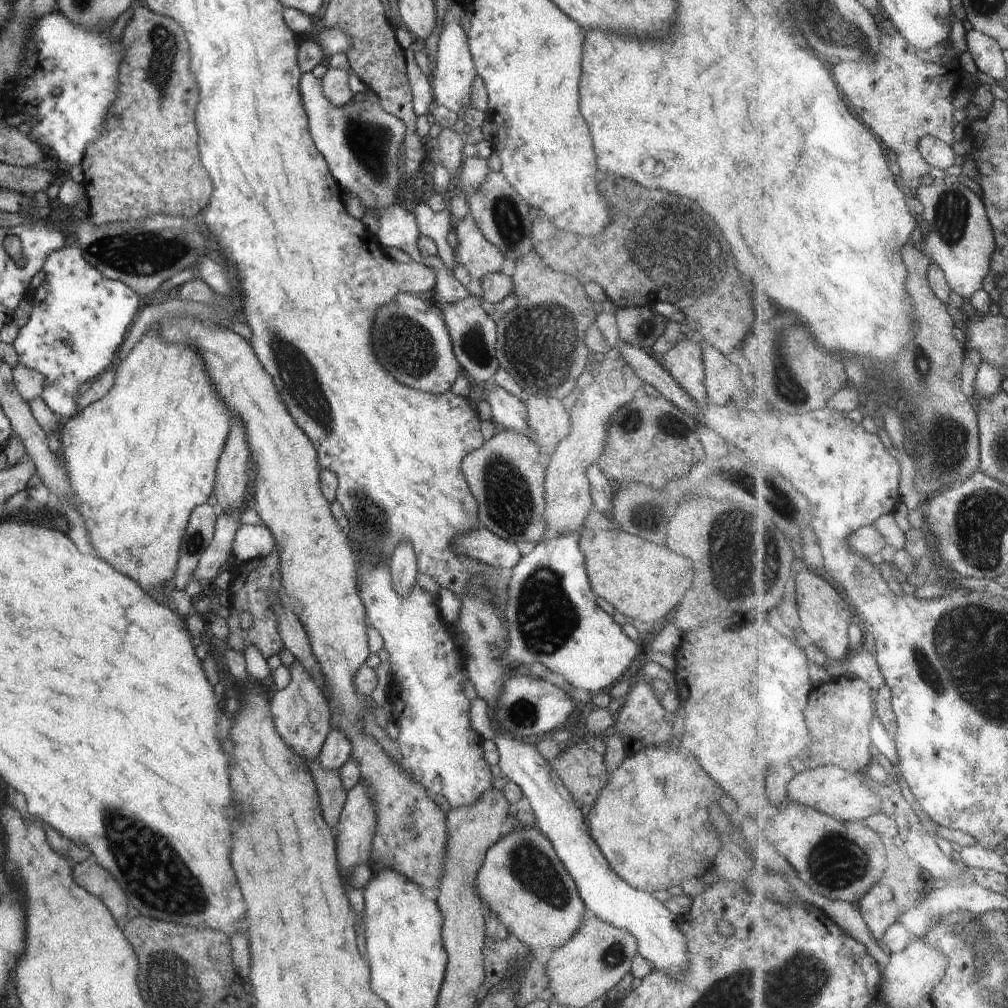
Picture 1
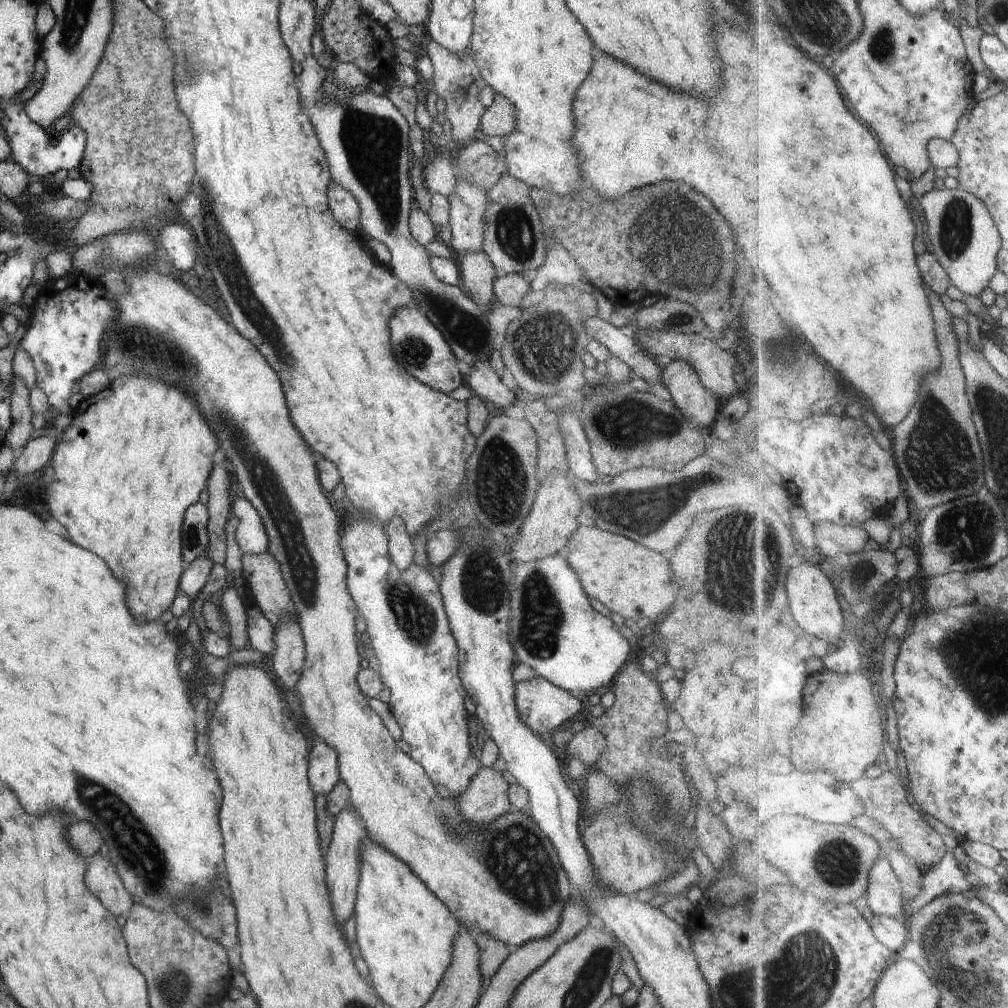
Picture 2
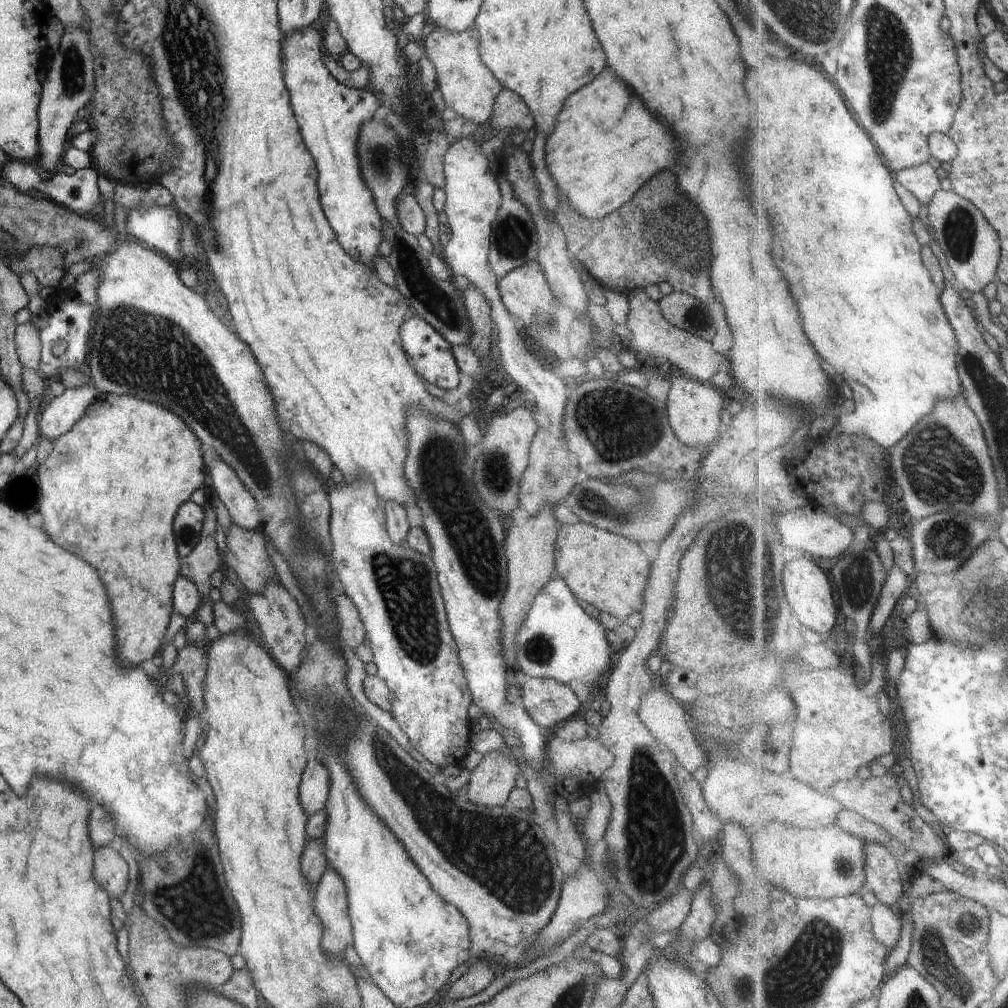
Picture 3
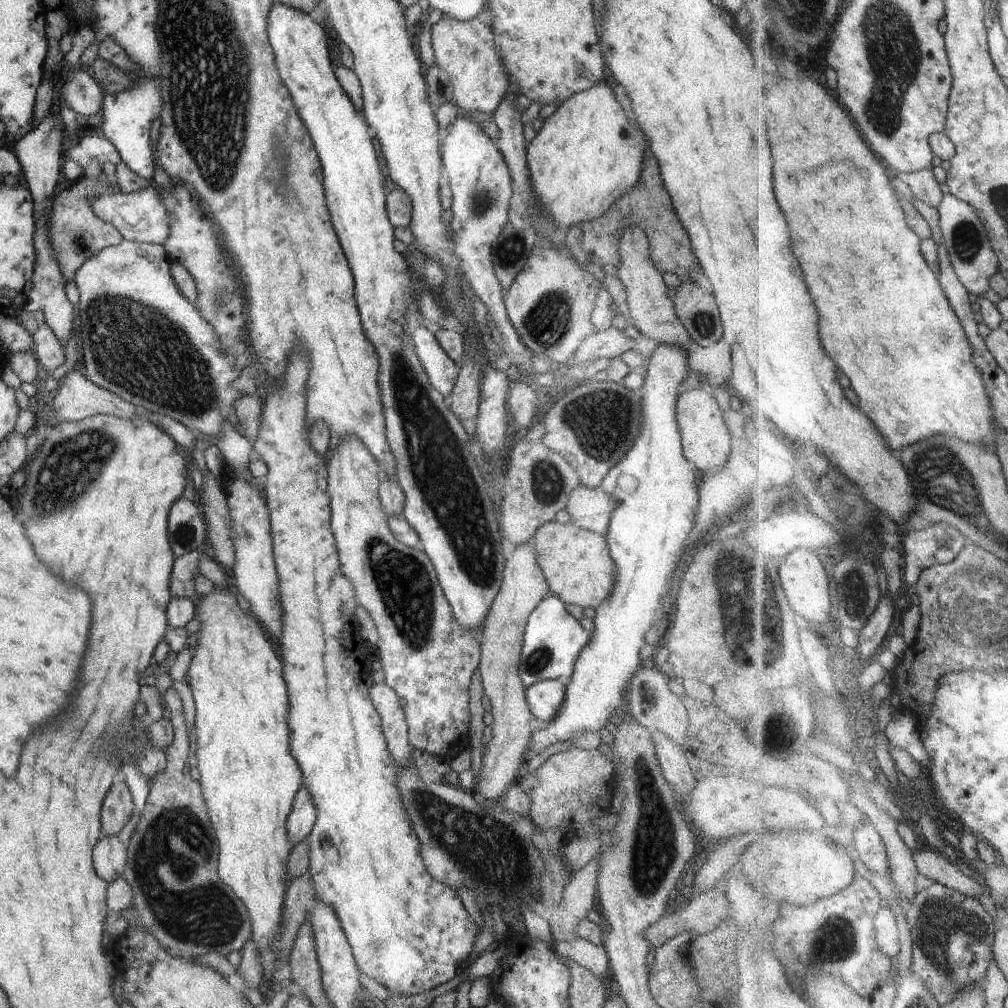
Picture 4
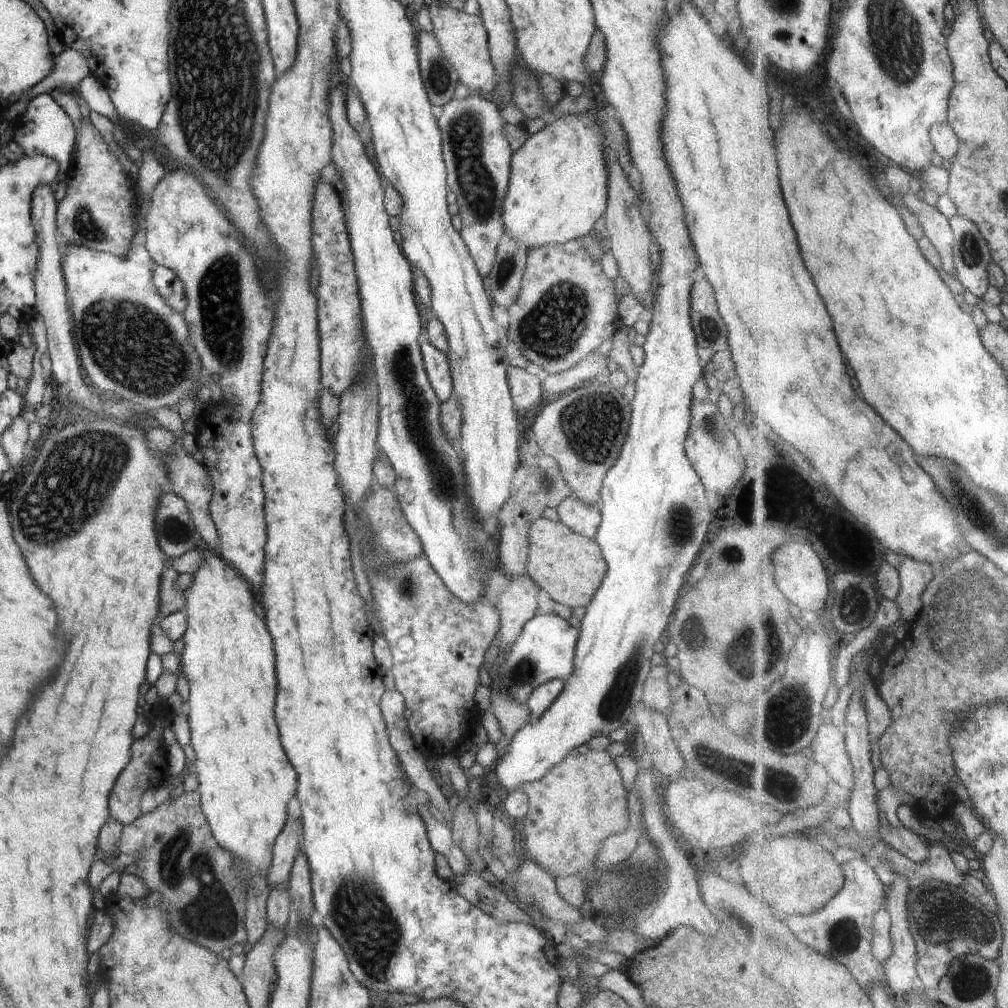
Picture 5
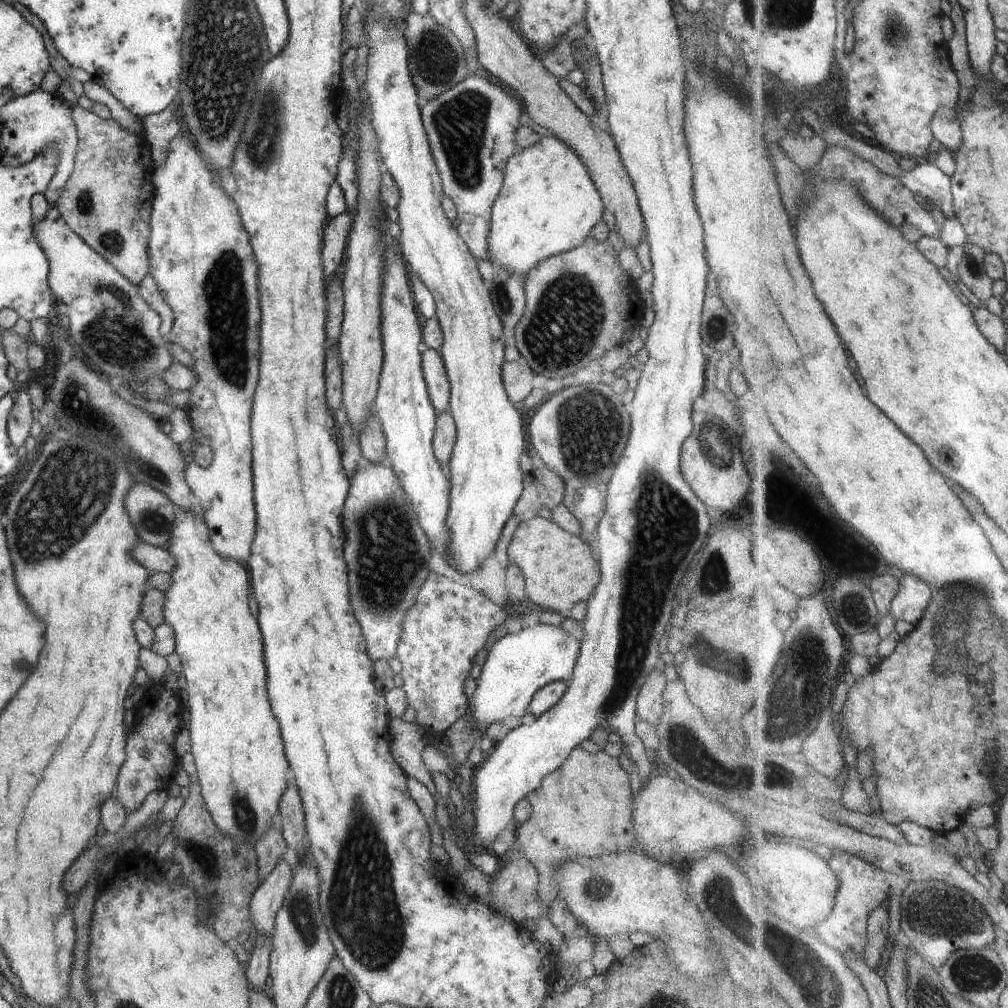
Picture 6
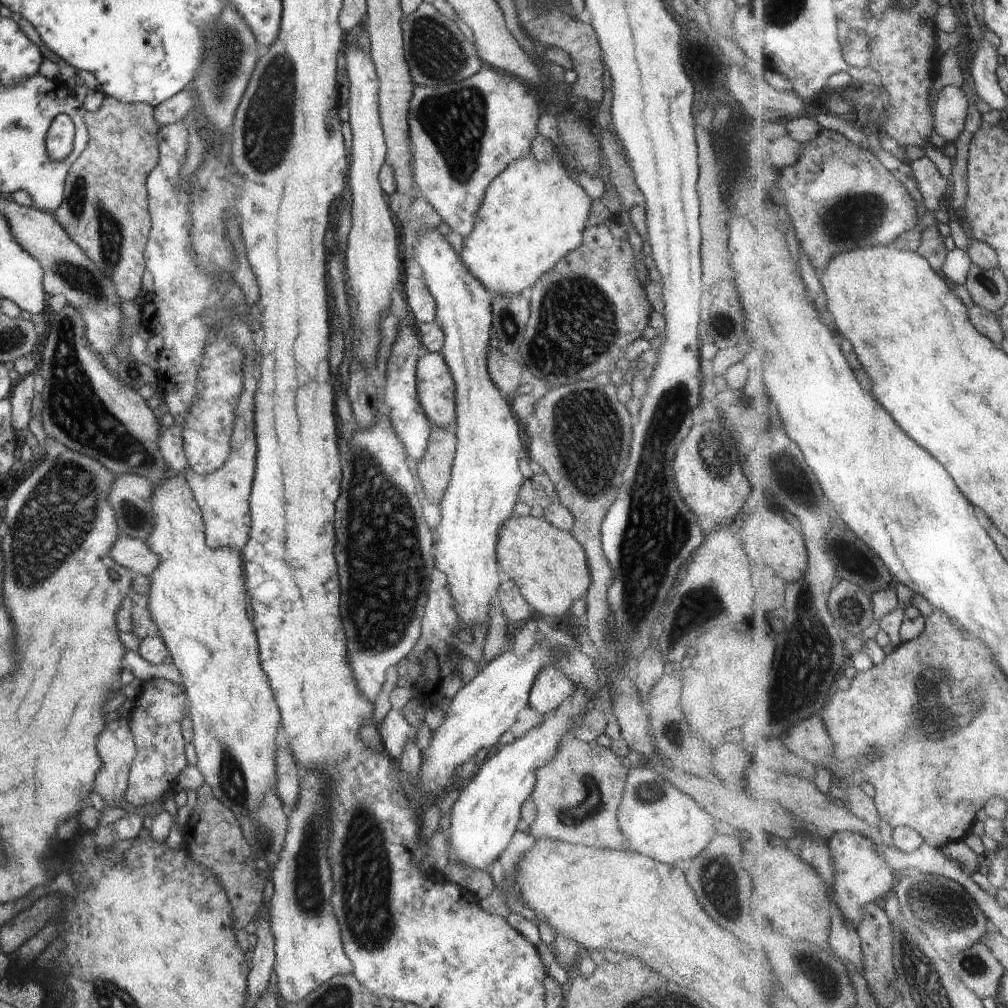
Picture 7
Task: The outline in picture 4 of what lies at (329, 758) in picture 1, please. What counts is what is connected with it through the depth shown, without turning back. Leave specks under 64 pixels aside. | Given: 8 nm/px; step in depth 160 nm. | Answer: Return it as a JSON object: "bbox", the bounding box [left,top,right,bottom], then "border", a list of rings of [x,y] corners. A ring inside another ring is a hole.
{"bbox":[286,784,316,846],"border":[[[302,784],[296,794],[288,822],[286,822],[288,842],[292,842],[292,846],[295,846],[307,840],[314,824],[316,824],[316,806],[314,806],[312,796],[308,794],[306,786]]]}

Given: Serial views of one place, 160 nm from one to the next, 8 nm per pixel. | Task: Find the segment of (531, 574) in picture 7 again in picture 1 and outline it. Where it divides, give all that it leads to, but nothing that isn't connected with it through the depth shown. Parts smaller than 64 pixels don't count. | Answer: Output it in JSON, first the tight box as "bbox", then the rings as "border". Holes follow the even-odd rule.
{"bbox":[579,528,694,627],"border":[[[582,528],[580,534],[579,547],[585,558],[585,567],[592,590],[596,596],[602,596],[606,602],[610,602],[625,617],[630,616],[636,622],[651,627],[660,618],[669,617],[690,588],[694,574],[692,562],[688,558],[682,558],[679,554],[672,552],[666,546],[645,541],[639,536],[620,529],[590,530]]]}

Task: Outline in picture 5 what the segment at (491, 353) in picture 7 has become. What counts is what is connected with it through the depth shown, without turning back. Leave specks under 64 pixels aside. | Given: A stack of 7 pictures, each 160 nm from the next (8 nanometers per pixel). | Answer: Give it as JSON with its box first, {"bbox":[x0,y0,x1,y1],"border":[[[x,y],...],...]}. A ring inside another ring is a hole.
{"bbox":[507,367,542,410],"border":[[[512,367],[507,369],[509,392],[518,410],[530,410],[538,404],[542,394],[541,381],[524,368]]]}

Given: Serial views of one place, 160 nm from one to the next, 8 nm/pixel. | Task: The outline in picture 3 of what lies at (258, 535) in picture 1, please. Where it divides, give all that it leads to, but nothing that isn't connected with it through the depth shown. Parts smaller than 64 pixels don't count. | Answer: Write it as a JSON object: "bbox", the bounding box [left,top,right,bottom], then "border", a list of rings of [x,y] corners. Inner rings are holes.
{"bbox":[201,448,262,530],"border":[[[202,448],[201,454],[206,472],[210,474],[210,485],[226,505],[232,521],[242,529],[258,530],[262,526],[259,507],[240,478],[222,460],[216,460],[206,448]]]}

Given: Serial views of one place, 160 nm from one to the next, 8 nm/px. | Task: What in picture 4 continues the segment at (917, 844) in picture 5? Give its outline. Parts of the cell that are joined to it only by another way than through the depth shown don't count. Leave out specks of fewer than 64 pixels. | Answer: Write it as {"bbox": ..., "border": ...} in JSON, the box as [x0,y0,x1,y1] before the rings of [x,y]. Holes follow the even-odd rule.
{"bbox":[914,848,993,898],"border":[[[916,848],[914,850],[914,860],[920,868],[920,872],[932,880],[938,880],[946,886],[952,886],[968,896],[981,898],[983,895],[990,895],[993,891],[989,886],[982,886],[978,880],[972,878],[972,871],[968,868],[968,874],[964,874],[958,864],[950,862],[944,854],[928,848]]]}

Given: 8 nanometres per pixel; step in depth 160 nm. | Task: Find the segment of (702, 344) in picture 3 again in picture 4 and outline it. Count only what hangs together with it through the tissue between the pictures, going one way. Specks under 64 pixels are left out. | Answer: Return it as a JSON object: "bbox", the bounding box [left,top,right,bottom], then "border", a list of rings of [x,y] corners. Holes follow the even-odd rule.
{"bbox":[617,226,697,356],"border":[[[636,226],[624,228],[618,254],[620,254],[620,264],[618,264],[617,271],[618,279],[626,287],[630,323],[640,332],[641,339],[658,345],[678,346],[686,352],[686,356],[692,355],[694,347],[697,345],[687,334],[684,326],[680,324],[680,320],[676,318],[672,299],[666,294],[667,287],[663,282],[663,276],[656,270],[650,256],[648,256],[648,238],[646,238],[646,234]]]}

